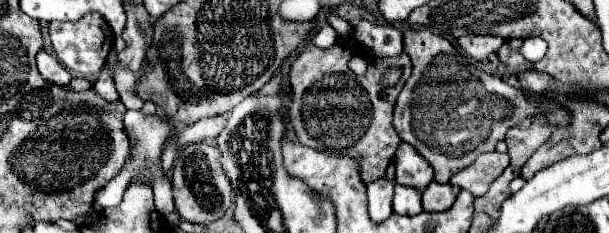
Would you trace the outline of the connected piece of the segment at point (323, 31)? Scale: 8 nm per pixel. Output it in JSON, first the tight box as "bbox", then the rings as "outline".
{"bbox":[311,24,339,50],"outline":[[[325,24],[325,26],[317,28],[315,34],[311,34],[311,42],[313,42],[317,48],[325,50],[325,48],[331,48],[335,42],[339,42],[339,34],[337,34],[329,24]]]}

